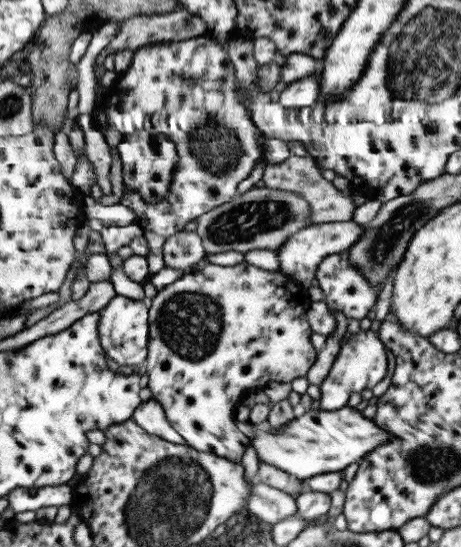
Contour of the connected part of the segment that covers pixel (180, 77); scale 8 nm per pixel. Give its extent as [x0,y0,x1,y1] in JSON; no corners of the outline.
[84,32,263,280]

